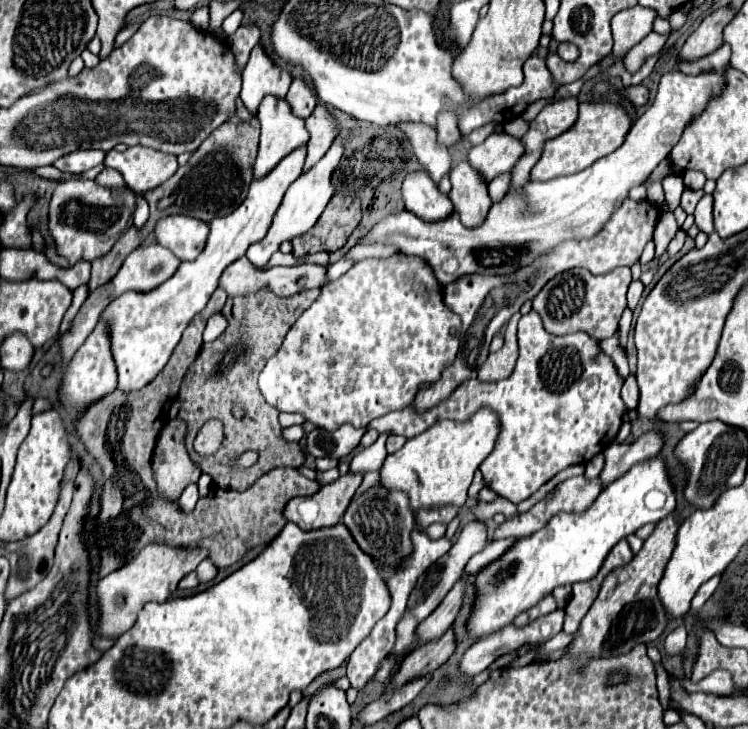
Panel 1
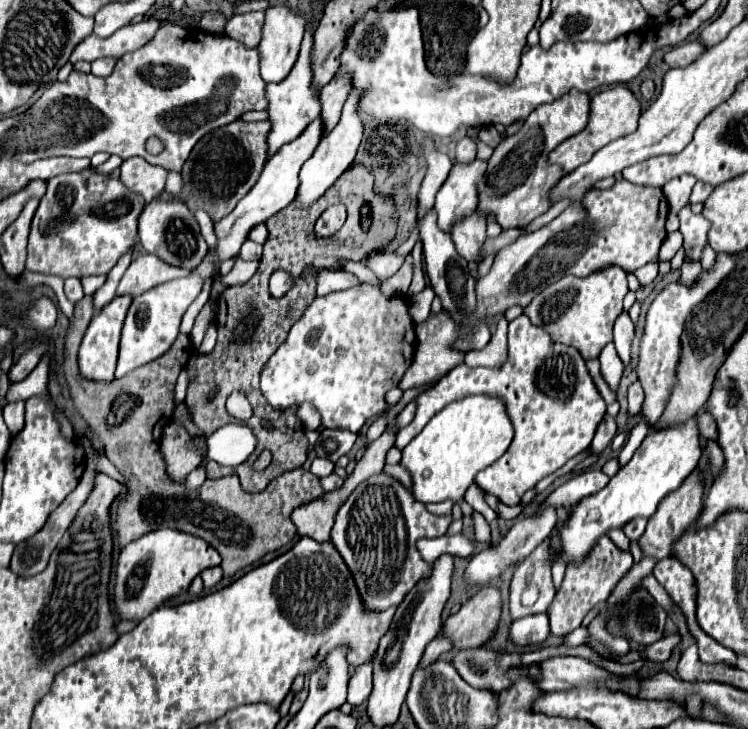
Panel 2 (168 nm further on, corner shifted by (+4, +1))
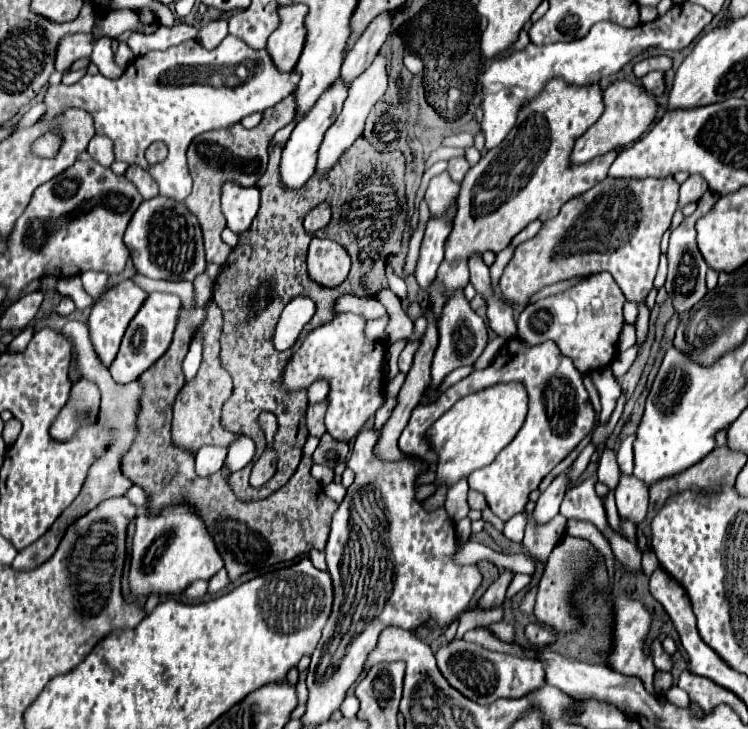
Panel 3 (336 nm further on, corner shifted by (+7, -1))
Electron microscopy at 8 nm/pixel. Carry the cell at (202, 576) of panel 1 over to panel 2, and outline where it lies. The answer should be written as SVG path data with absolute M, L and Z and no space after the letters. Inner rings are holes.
M220 566L208 568L208 570L204 570L204 574L202 574L202 580L204 580L204 586L206 586L206 588L212 588L216 582L220 582L220 578L222 578L222 568L220 568Z

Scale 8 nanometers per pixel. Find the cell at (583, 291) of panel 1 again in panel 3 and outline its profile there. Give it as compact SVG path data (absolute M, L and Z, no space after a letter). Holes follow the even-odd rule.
M599 272L561 294L529 304L519 314L517 334L529 344L553 340L561 354L575 362L579 372L591 372L611 364L617 356L617 340L623 326L623 302L625 298L613 276L609 276L609 272Z

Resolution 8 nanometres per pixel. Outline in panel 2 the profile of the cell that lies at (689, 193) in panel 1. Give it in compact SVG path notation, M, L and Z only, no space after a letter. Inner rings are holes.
M684 206L678 214L680 232L684 236L684 260L702 260L702 250L706 246L706 234L710 230L710 222L702 214L692 214L690 206Z

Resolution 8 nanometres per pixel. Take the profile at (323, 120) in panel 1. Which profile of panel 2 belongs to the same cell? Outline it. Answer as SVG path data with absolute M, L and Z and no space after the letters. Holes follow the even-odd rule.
M338 74L336 78L332 78L332 82L328 86L322 88L320 92L320 100L322 100L322 118L324 118L324 128L326 132L332 130L332 126L336 126L336 122L340 120L340 112L342 106L348 98L352 90L352 78L348 74Z

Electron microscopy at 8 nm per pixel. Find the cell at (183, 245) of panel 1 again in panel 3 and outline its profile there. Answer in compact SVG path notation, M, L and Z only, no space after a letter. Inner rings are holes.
M167 196L143 200L125 230L125 244L137 272L145 276L165 280L195 280L205 272L205 250L199 222L195 214L185 208L185 204L169 200Z

